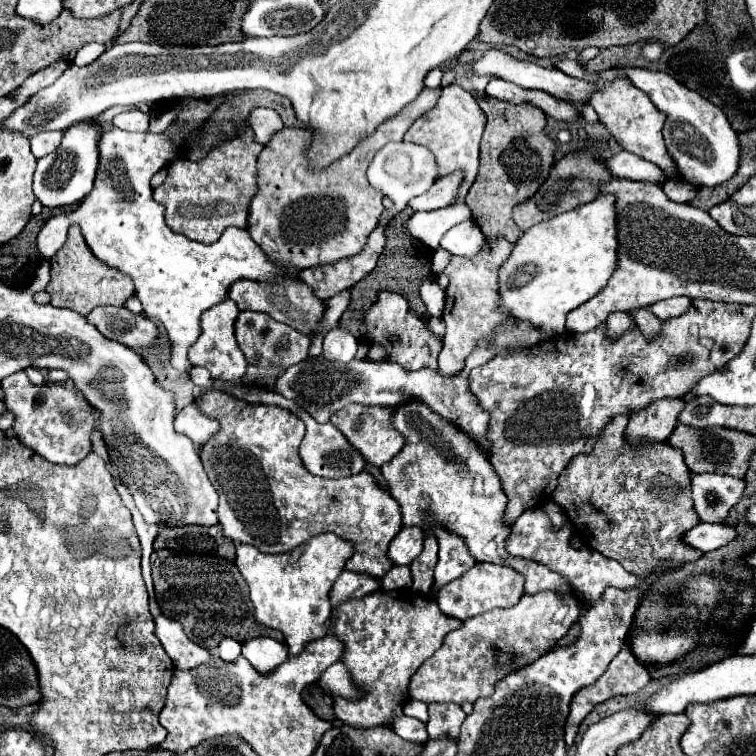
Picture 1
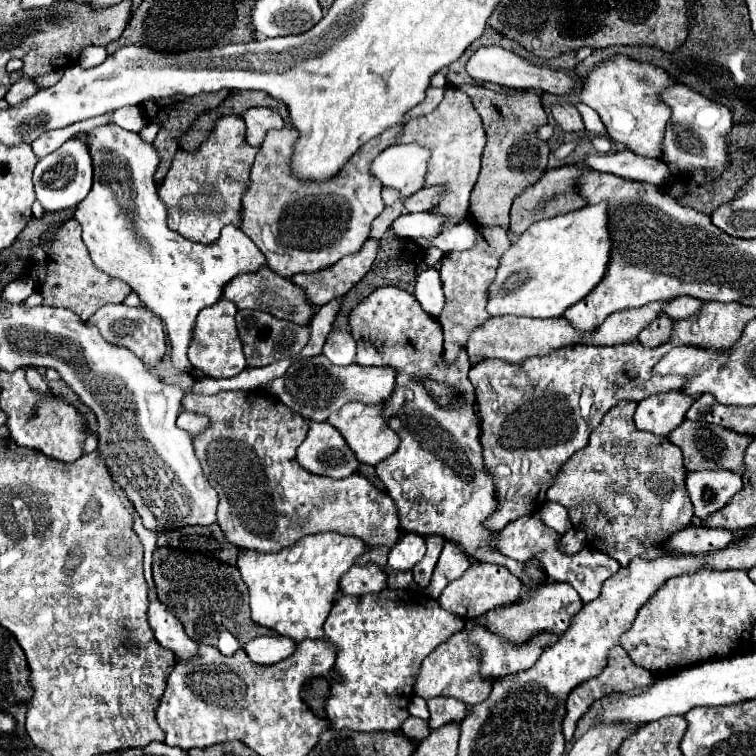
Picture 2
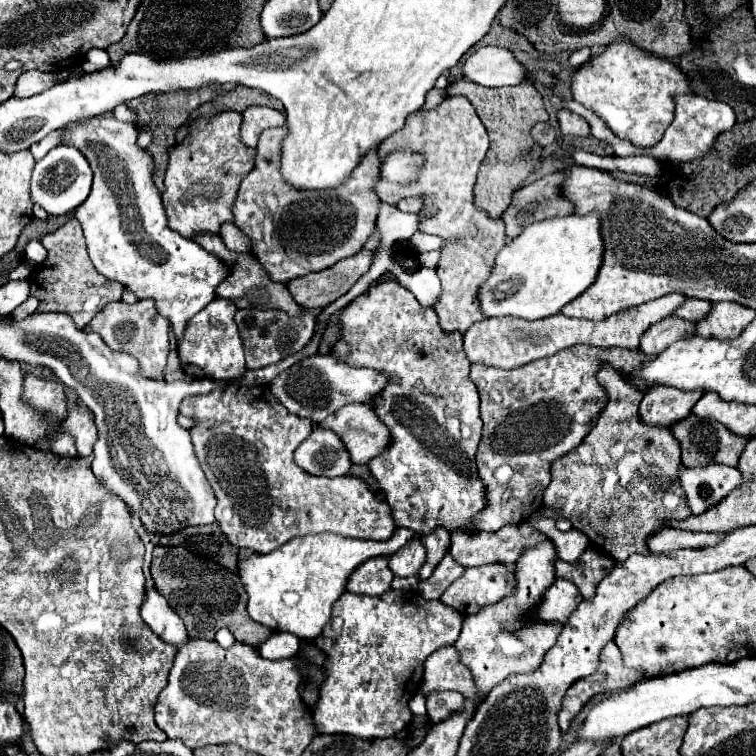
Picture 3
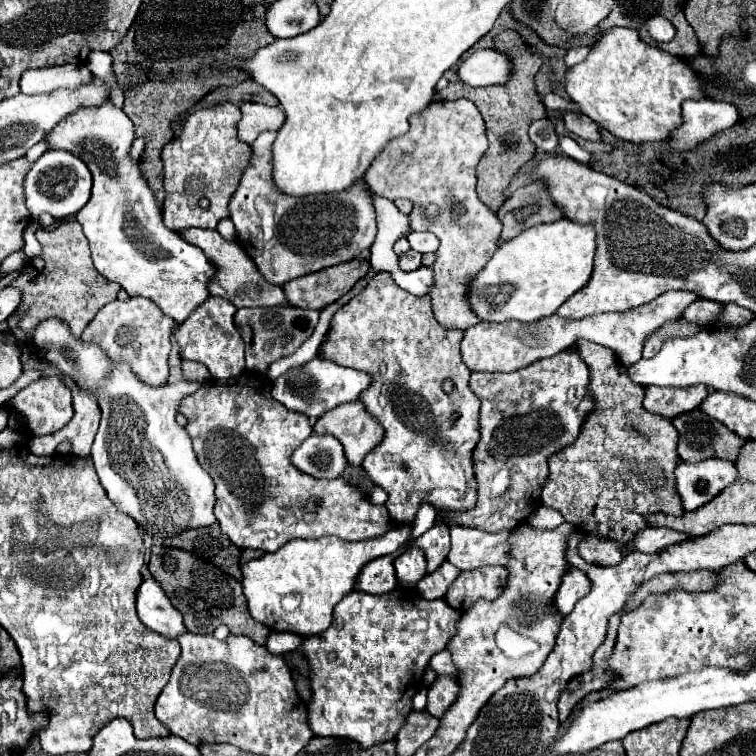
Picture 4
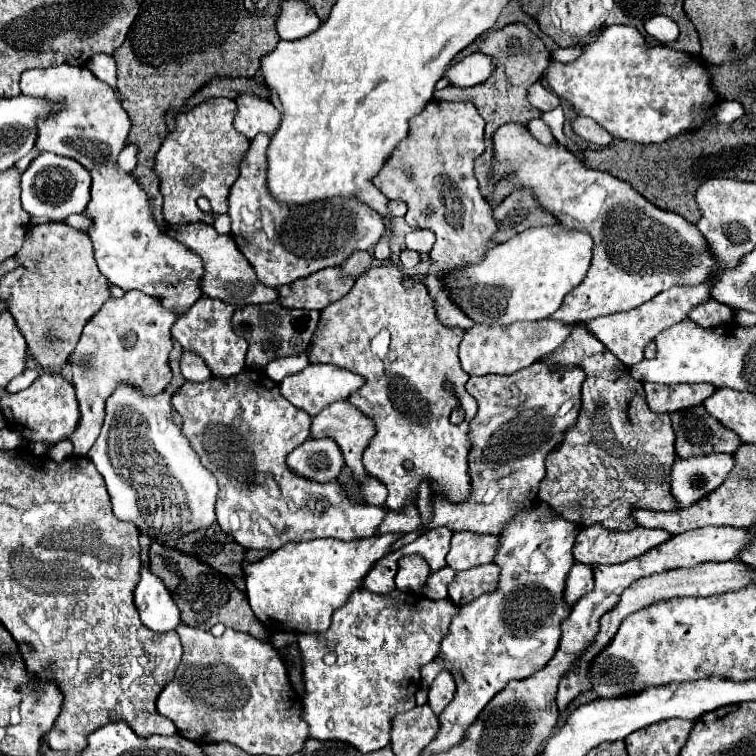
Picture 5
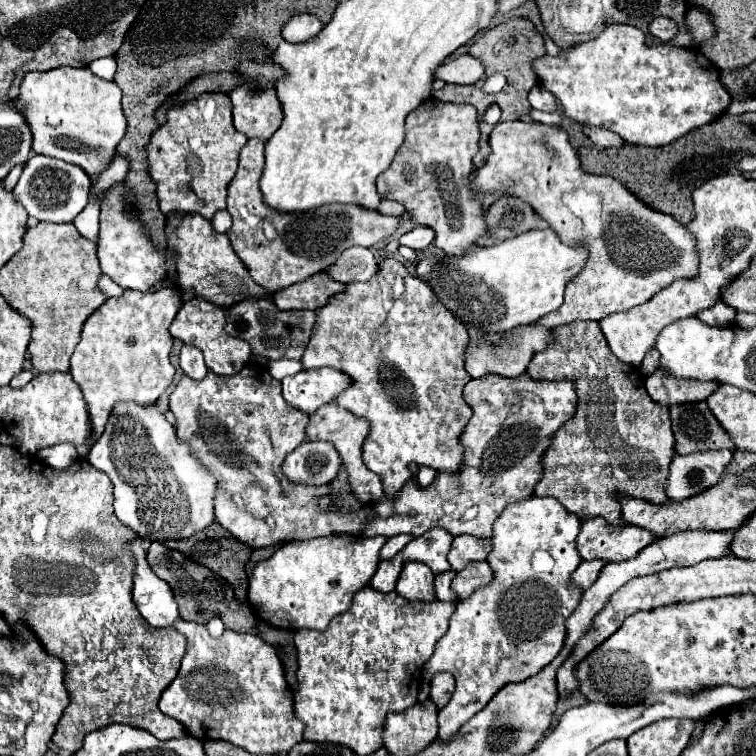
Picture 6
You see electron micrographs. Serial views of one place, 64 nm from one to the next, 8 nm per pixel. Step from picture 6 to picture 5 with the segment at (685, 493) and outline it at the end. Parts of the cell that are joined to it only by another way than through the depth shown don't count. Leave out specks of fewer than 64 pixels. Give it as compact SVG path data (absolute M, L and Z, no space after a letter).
M732 454L676 458L672 466L672 496L678 506L690 506L716 490L734 468Z

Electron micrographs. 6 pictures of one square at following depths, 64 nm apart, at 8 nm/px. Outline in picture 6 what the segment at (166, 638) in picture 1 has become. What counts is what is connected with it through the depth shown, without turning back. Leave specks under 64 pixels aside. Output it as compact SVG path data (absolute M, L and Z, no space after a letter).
M132 538L132 542L124 544L124 550L134 558L132 598L138 606L138 612L154 628L172 626L178 618L178 604L172 596L170 586L150 570L146 562L146 550L142 548L142 538Z

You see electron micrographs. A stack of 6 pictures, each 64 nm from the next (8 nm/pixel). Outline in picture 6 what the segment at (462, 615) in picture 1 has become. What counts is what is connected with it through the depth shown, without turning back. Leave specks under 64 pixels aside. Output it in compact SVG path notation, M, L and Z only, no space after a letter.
M486 560L466 564L464 570L456 572L456 578L452 580L452 590L458 594L458 598L468 598L476 588L488 584L492 580L492 570Z

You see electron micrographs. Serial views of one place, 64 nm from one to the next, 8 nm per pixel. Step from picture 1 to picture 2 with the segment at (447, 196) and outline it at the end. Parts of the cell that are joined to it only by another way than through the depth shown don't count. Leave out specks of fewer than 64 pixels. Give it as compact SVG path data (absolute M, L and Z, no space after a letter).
M424 188L416 192L416 196L410 196L404 202L404 208L406 212L424 212L430 210L438 200L440 200L440 188Z

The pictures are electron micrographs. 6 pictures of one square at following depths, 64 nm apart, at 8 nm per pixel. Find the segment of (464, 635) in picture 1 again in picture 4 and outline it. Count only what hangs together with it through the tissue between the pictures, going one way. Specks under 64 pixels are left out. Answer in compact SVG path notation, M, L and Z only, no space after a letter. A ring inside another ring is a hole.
M570 568L564 576L562 576L562 584L558 588L558 594L554 598L556 602L556 608L560 614L570 614L574 604L590 592L590 578L580 570L580 568ZM442 650L442 652L434 654L432 660L430 660L430 668L436 674L448 674L448 676L456 676L458 674L458 670L452 664L452 658L450 658L450 652L448 650Z

